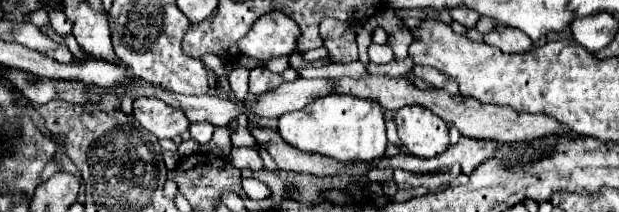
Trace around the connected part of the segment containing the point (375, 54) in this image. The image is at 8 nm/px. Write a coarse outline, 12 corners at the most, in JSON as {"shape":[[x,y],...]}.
{"shape":[[370,44],[368,56],[376,64],[394,60],[388,44]]}

